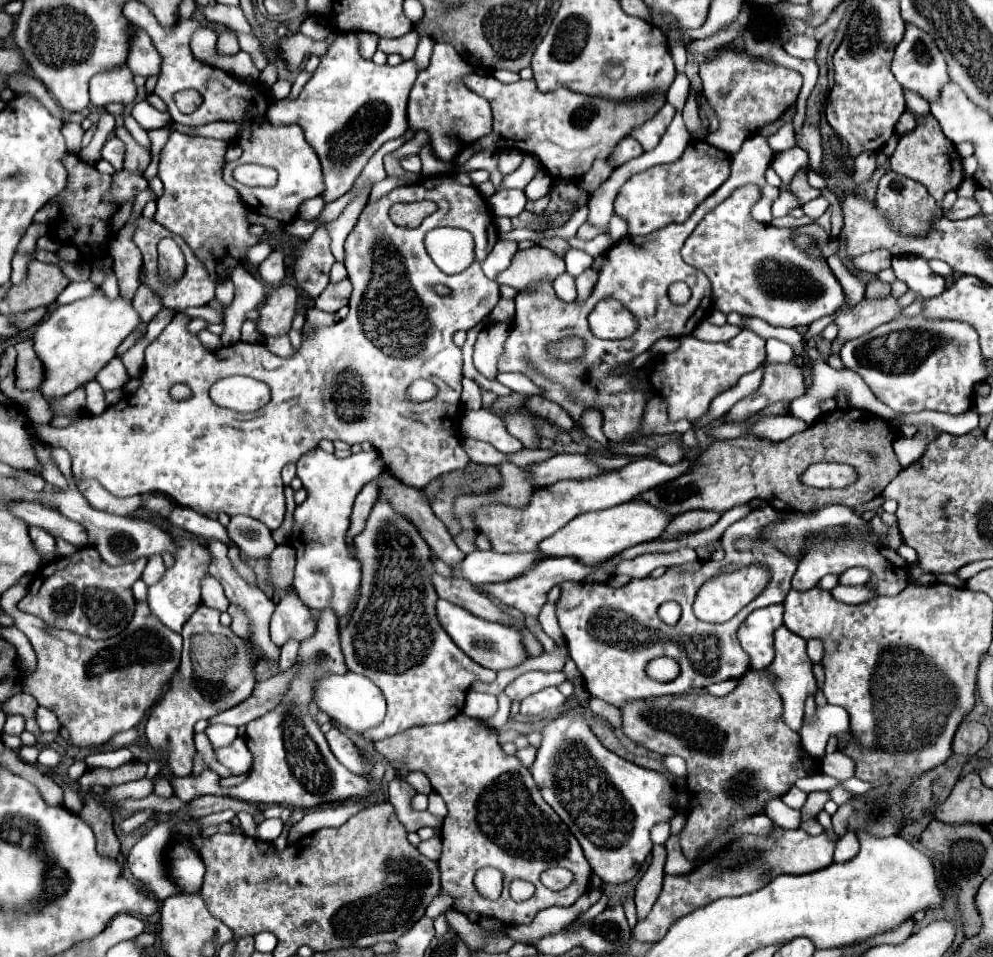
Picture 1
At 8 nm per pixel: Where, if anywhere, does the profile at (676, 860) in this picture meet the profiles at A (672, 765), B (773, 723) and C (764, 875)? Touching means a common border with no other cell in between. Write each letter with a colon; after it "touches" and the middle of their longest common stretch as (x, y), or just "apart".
A: apart
B: touches (683, 852)
C: touches (681, 874)

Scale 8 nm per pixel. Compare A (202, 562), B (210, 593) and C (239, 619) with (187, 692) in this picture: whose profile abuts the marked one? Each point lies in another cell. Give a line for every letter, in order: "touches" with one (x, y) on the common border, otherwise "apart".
A: touches (189, 618)
B: touches (211, 607)
C: touches (237, 635)

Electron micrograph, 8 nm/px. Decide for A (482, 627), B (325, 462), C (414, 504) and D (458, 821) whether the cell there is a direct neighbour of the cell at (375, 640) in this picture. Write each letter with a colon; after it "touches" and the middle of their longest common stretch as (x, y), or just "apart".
A: touches (456, 644)
B: touches (359, 582)
C: touches (408, 520)
D: touches (417, 725)

